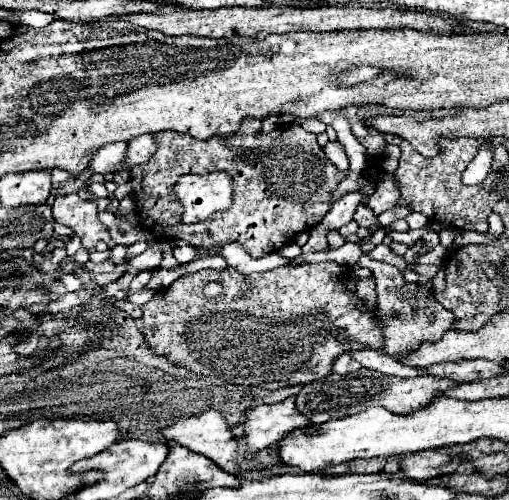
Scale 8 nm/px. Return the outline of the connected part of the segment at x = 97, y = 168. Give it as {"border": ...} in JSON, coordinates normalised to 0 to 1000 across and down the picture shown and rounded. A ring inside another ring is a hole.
{"border":[[[234,282],[234,286],[218,286],[218,290],[206,290],[198,294],[183,318],[179,318],[179,338],[187,346],[202,346],[202,350],[222,350],[230,342],[242,342],[250,334],[242,334],[242,314],[246,314],[246,302],[250,302],[250,286]]]}

